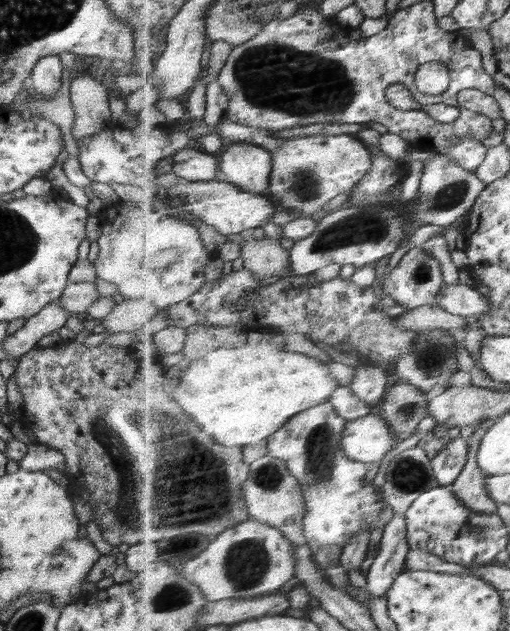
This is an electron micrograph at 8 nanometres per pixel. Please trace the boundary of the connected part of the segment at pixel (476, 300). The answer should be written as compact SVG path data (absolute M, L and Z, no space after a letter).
M460 283L444 286L436 304L451 314L466 317L487 314L491 308L488 296L478 292L476 287Z

